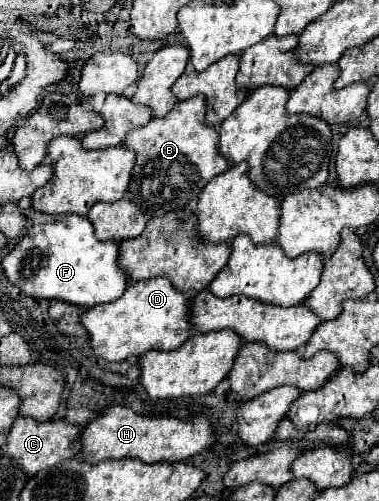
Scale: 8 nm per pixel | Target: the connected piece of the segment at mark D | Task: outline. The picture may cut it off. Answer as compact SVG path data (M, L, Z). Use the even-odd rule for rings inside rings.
M151 277L129 283L125 295L113 303L101 303L83 313L81 321L89 331L91 347L97 357L107 361L125 361L147 351L171 351L181 347L191 335L191 297L179 291L167 277Z

